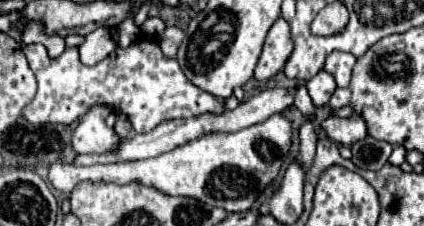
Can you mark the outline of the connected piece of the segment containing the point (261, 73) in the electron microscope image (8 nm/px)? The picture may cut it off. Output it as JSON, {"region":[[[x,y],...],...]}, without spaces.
{"region":[[[280,17],[268,31],[264,51],[260,55],[260,61],[254,71],[254,79],[258,81],[268,81],[276,73],[280,73],[292,55],[294,43],[292,43],[292,33],[290,25]]]}

